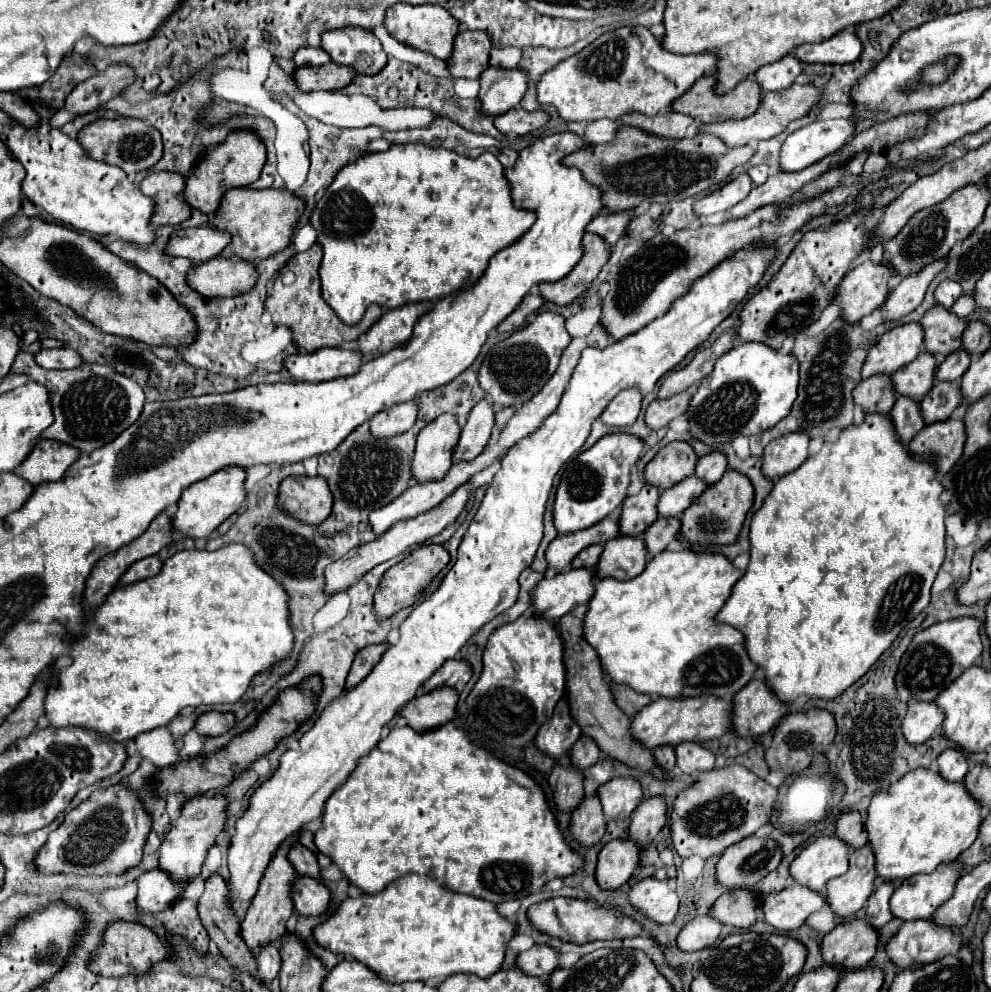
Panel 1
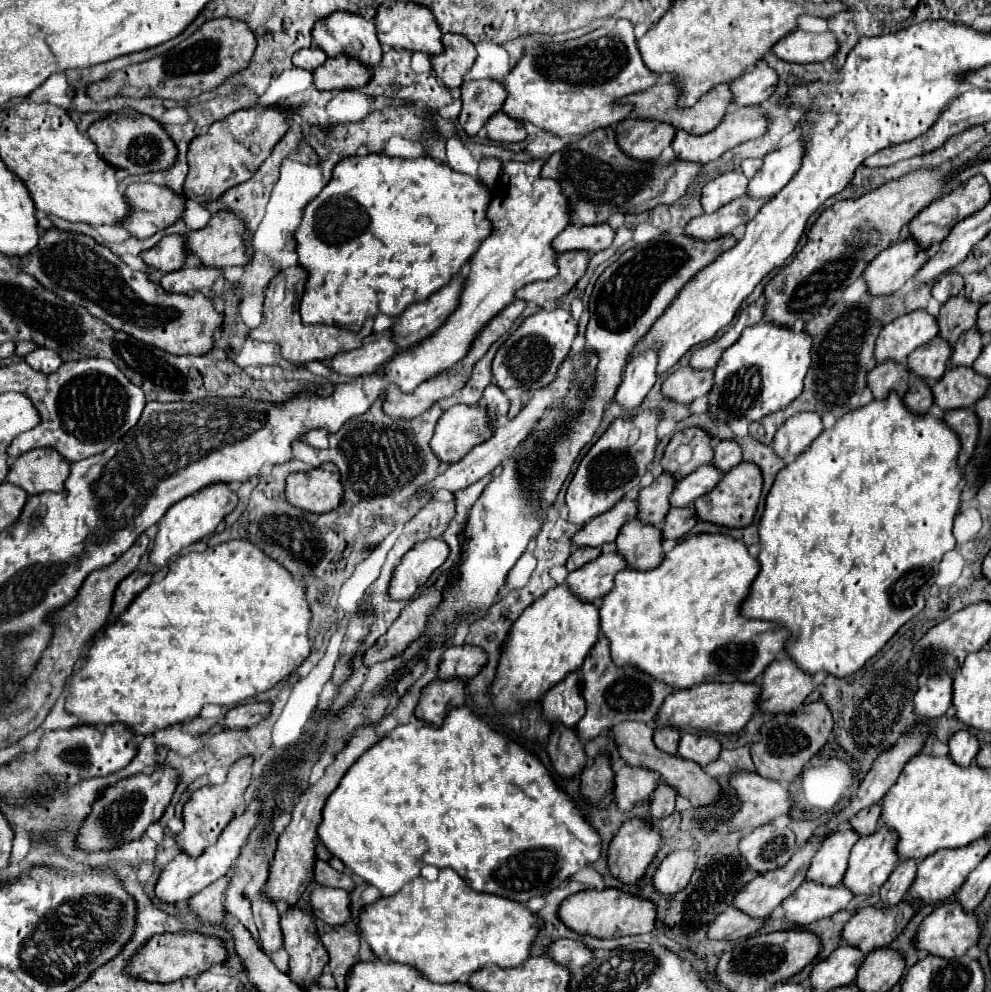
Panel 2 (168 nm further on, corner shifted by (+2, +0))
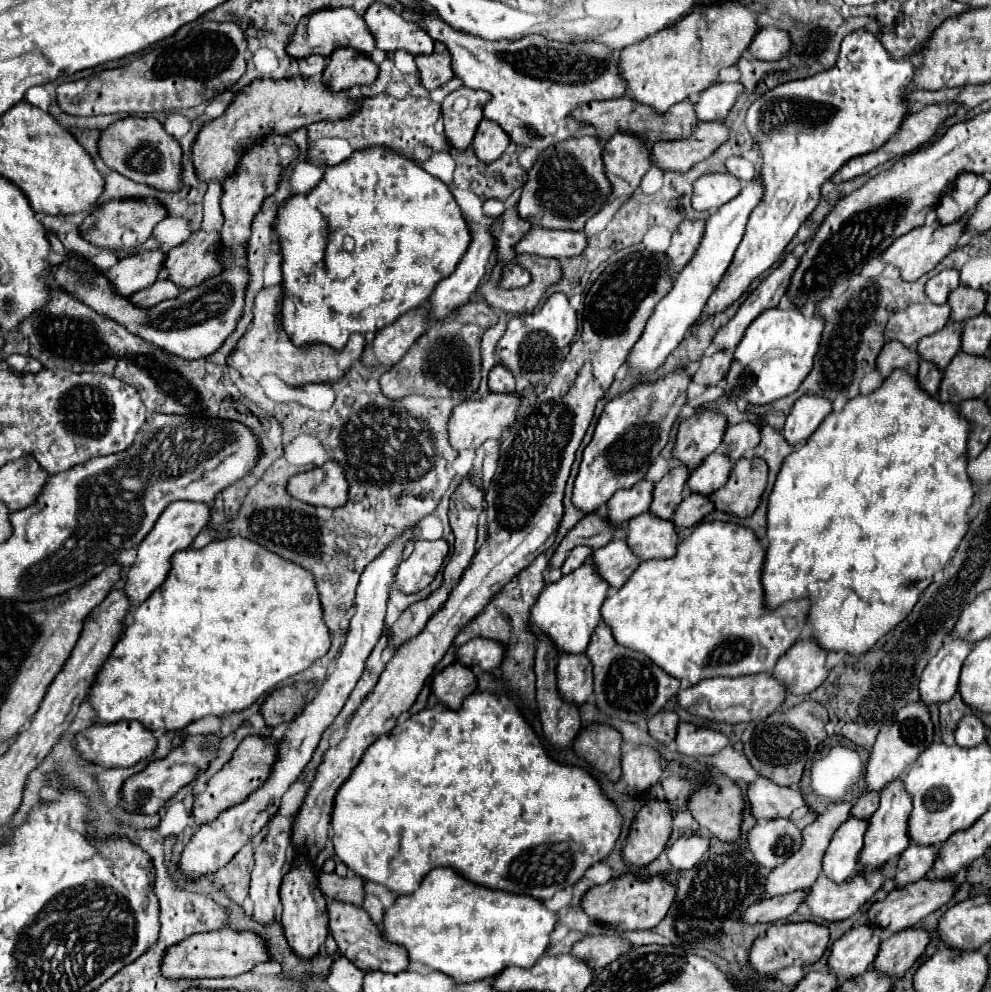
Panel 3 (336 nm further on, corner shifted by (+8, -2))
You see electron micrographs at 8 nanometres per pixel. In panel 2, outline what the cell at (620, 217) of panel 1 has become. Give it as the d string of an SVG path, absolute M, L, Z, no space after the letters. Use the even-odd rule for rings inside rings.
M603 223L603 225L567 225L565 231L561 231L553 239L553 249L557 253L565 251L589 251L597 253L607 249L613 243L615 231Z

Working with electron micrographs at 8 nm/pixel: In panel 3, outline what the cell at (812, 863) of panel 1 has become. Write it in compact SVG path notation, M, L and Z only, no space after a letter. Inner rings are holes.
M849 817L833 835L825 855L823 855L823 873L835 881L843 883L857 873L857 853L863 847L863 833L867 821Z

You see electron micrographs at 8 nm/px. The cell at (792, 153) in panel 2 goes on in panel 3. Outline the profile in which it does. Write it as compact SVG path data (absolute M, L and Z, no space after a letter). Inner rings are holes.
M755 177L745 183L741 193L731 203L723 205L717 213L713 213L707 219L707 227L705 227L705 235L699 245L699 251L685 265L685 269L675 277L673 289L655 305L655 311L647 321L647 327L641 339L631 349L627 369L633 377L643 377L657 371L665 363L667 355L685 339L685 333L689 331L689 327L701 317L701 309L705 307L709 295L713 293L713 289L717 287L717 283L721 281L723 273L727 271L733 259L733 253L745 233L749 213L755 209L755 205L759 205L761 199L763 199L763 181Z

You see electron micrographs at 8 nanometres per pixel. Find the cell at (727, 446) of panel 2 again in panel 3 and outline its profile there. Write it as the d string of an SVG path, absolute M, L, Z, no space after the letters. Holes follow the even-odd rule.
M737 423L733 427L727 427L725 437L725 455L731 461L741 459L749 449L755 449L759 443L759 427L753 423ZM745 427L745 429L743 429Z

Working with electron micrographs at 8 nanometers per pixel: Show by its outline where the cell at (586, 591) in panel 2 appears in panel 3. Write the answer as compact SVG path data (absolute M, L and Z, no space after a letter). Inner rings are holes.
M621 539L621 541L611 541L601 549L595 549L593 563L599 577L607 581L611 589L619 589L635 571L635 567L641 563L641 559L635 557L627 549L627 543Z

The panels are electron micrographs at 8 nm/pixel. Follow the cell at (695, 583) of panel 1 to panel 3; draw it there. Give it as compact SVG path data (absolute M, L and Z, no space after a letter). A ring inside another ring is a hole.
M721 521L701 523L677 545L675 557L641 561L627 583L603 601L601 619L609 625L619 645L641 651L665 673L679 681L689 681L691 685L709 677L769 673L777 659L799 639L809 603L789 601L773 611L765 609L761 587L763 559L765 549L751 529Z

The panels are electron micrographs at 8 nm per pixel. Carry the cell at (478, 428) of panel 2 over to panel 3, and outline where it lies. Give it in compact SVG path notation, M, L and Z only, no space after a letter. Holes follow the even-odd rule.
M491 393L485 399L479 401L463 401L459 403L449 421L447 421L447 433L449 433L449 441L451 447L455 451L463 451L463 449L477 449L479 445L483 445L487 439L497 439L501 435L501 431L505 427L509 427L515 421L519 409L519 395L501 395L501 393Z

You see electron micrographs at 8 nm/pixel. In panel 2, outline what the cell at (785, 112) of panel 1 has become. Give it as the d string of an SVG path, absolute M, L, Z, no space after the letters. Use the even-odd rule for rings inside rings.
M729 107L723 121L713 131L709 131L705 135L689 135L685 131L677 131L671 147L673 147L673 151L677 153L679 159L705 165L709 161L719 159L727 149L731 149L731 147L735 147L739 143L745 143L749 139L761 137L765 133L765 129L767 129L767 123L769 121L765 119L765 115L763 115L763 111L759 107L749 107L749 109L747 107Z

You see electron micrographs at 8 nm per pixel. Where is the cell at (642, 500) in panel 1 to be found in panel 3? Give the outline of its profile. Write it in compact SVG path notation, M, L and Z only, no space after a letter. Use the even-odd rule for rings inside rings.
M679 465L679 467L673 467L659 483L655 483L649 513L659 519L671 519L675 507L683 499L681 493L687 477L689 477L689 469L685 465Z

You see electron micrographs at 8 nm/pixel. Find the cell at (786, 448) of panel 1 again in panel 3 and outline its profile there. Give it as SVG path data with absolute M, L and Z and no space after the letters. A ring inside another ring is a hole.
M807 395L807 397L801 397L785 425L783 425L783 437L785 441L789 441L789 445L793 447L799 447L803 441L807 441L811 437L811 433L823 423L823 419L831 413L831 401L823 399L823 397L817 397L817 395Z

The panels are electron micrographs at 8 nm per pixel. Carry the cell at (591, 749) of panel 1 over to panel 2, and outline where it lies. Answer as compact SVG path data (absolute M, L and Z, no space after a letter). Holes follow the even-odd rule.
M601 635L595 647L589 651L581 671L583 671L583 697L587 701L587 715L577 723L577 731L583 741L597 737L601 731L607 731L615 723L623 721L653 723L665 697L673 691L671 685L653 679L651 675L639 671L633 665L623 667L615 665L609 655L609 639L605 635Z

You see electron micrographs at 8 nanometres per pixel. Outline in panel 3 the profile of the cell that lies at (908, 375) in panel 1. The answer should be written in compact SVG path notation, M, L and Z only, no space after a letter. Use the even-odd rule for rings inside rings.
M947 323L941 331L923 337L917 343L917 353L925 361L935 361L939 369L945 369L953 355L961 349L961 325Z

